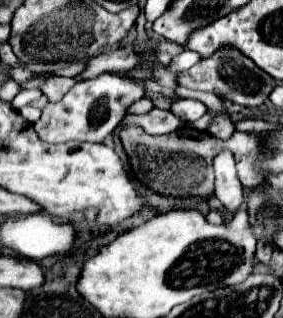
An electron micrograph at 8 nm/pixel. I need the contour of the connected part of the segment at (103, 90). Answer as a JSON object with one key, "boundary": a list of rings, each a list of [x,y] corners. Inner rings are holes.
{"boundary":[[[101,73],[95,79],[79,81],[59,103],[47,103],[41,119],[37,121],[37,127],[33,123],[33,129],[45,143],[65,143],[73,139],[103,143],[125,117],[127,107],[143,95],[143,87],[139,87],[133,79]]]}

